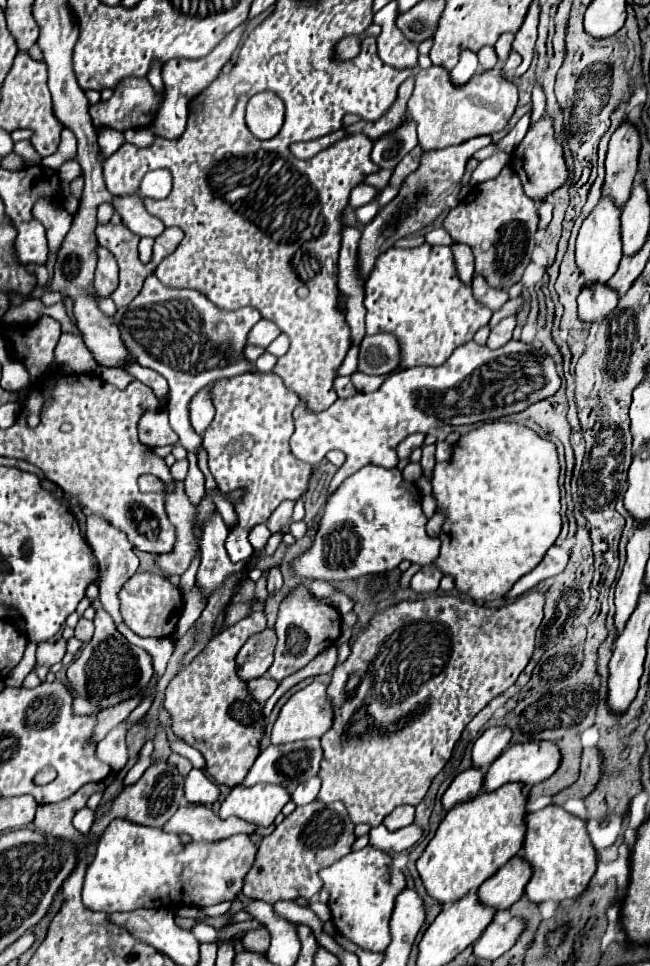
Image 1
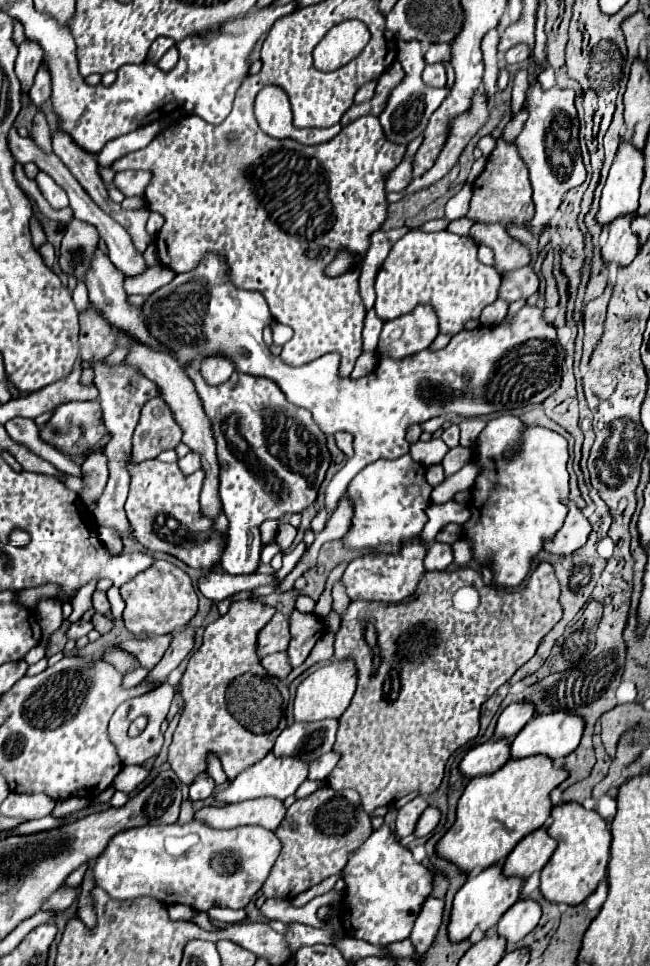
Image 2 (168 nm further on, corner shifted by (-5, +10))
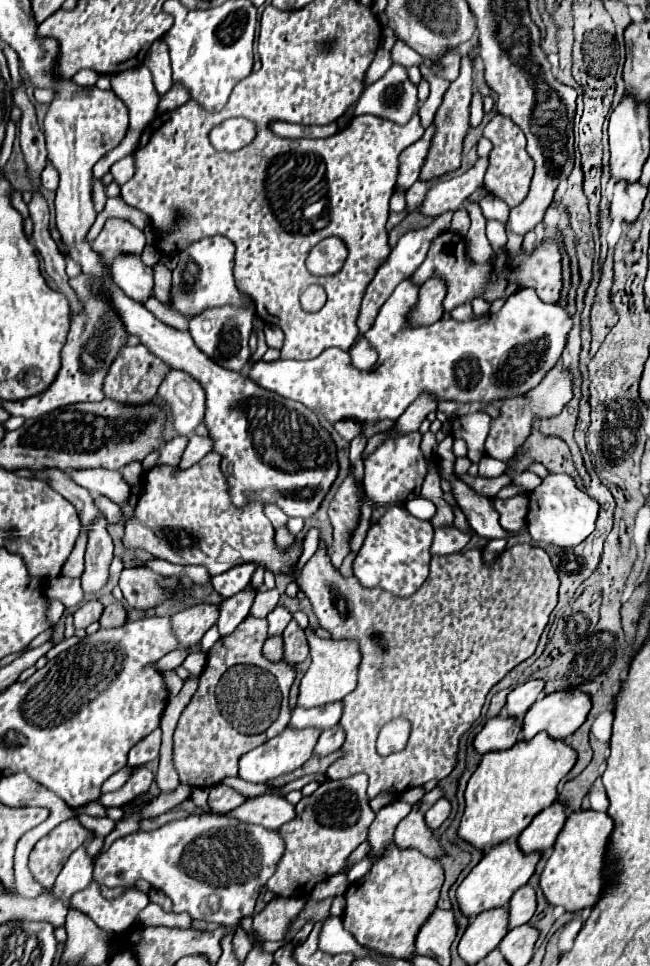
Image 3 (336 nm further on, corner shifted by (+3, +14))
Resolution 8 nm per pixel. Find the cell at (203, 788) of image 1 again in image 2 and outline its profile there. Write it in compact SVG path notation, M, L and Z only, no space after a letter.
M201 772L191 784L189 784L189 798L191 800L205 800L213 794L215 782L207 772Z

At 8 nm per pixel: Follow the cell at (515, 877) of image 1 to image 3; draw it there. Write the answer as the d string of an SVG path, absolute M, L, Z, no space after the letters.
M557 800L549 808L541 810L541 814L537 814L533 818L533 822L521 832L519 848L527 854L529 852L545 852L547 848L551 848L555 844L565 820L567 820L565 802Z

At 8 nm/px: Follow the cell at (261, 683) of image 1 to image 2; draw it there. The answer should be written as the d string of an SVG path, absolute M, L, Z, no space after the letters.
M277 652L277 654L273 654L273 656L265 656L265 658L261 660L261 664L263 664L263 668L265 668L271 676L275 676L275 678L279 678L279 680L285 680L287 674L291 672L291 664L289 664L285 652Z

